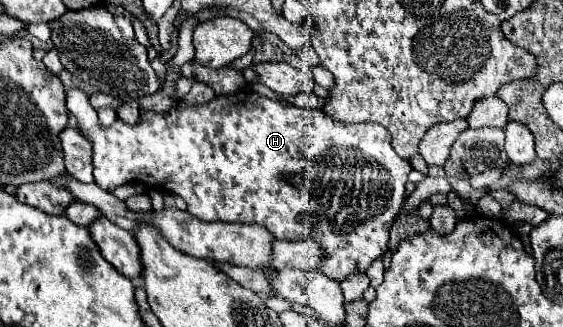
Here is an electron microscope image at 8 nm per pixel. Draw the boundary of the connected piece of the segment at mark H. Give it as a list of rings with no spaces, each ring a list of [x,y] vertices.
[[[72,86],[66,90],[66,106],[70,110],[72,116],[78,118],[78,126],[82,128],[82,132],[86,132],[86,136],[90,136],[92,144],[94,144],[94,178],[96,184],[100,188],[112,190],[116,186],[128,184],[128,182],[142,182],[150,188],[158,188],[164,192],[174,192],[178,196],[182,196],[188,204],[188,212],[200,220],[206,222],[246,222],[246,224],[260,224],[264,228],[268,228],[278,240],[304,240],[304,238],[312,238],[318,244],[324,246],[326,250],[326,264],[322,264],[320,272],[326,272],[326,276],[334,278],[336,282],[344,280],[346,276],[350,276],[354,270],[366,272],[366,268],[370,266],[370,262],[378,256],[384,256],[386,246],[388,246],[388,230],[396,218],[396,214],[402,208],[404,202],[404,184],[408,180],[408,174],[412,170],[410,162],[400,158],[394,148],[392,148],[392,140],[390,140],[390,132],[380,126],[380,124],[372,124],[372,122],[360,122],[360,124],[344,124],[344,122],[336,122],[330,116],[326,116],[322,110],[312,110],[312,108],[302,108],[296,104],[290,104],[286,100],[270,100],[264,96],[258,96],[252,90],[240,90],[228,96],[216,96],[210,104],[204,104],[202,108],[186,108],[184,102],[178,102],[178,106],[174,106],[168,112],[148,112],[148,110],[140,110],[140,122],[130,126],[122,120],[114,122],[110,128],[102,128],[98,124],[98,116],[96,110],[90,106],[88,94],[78,88]]]

